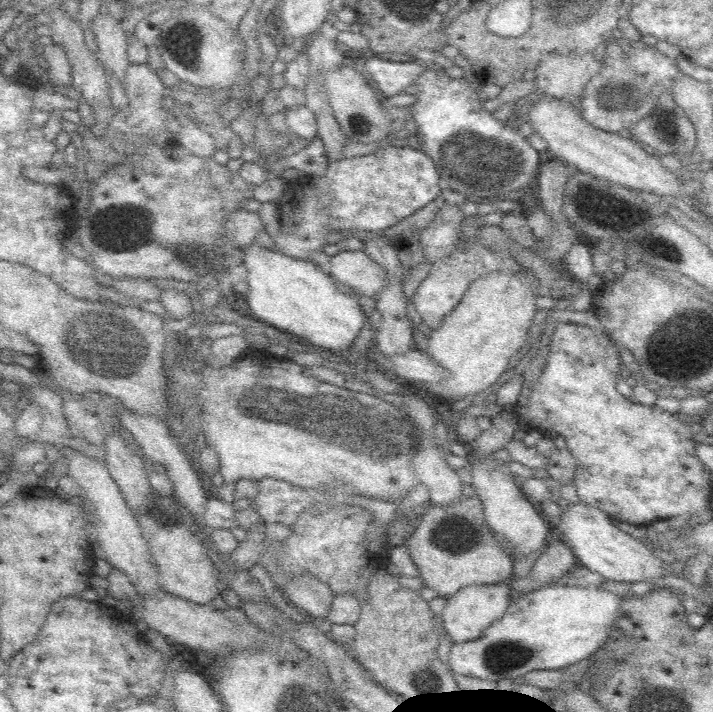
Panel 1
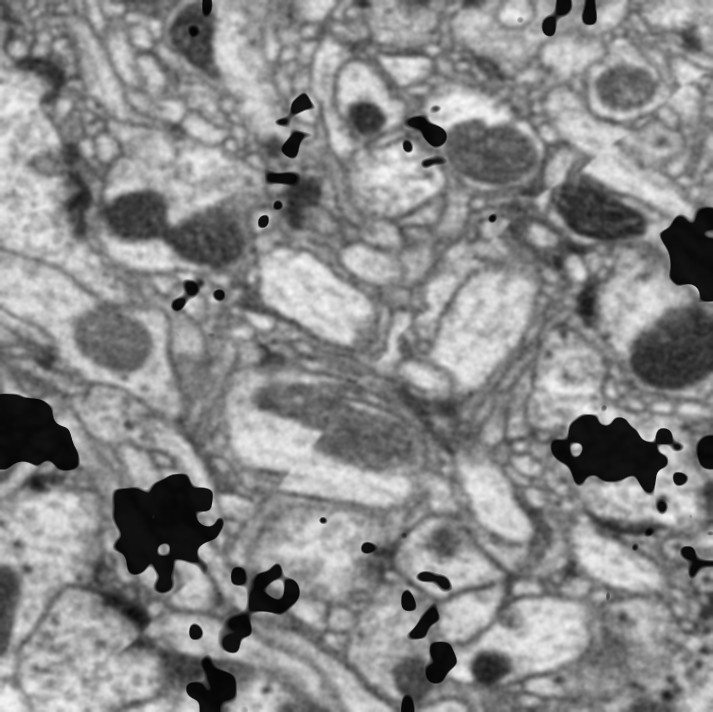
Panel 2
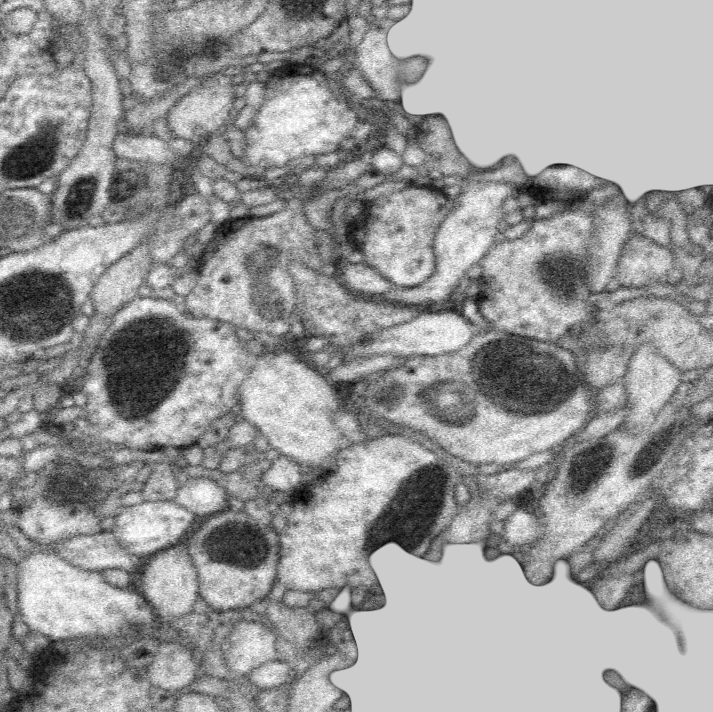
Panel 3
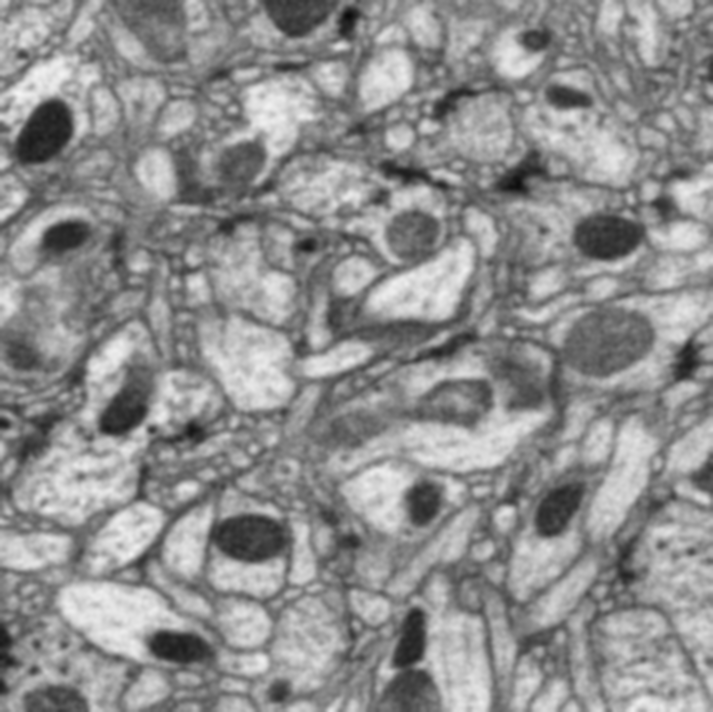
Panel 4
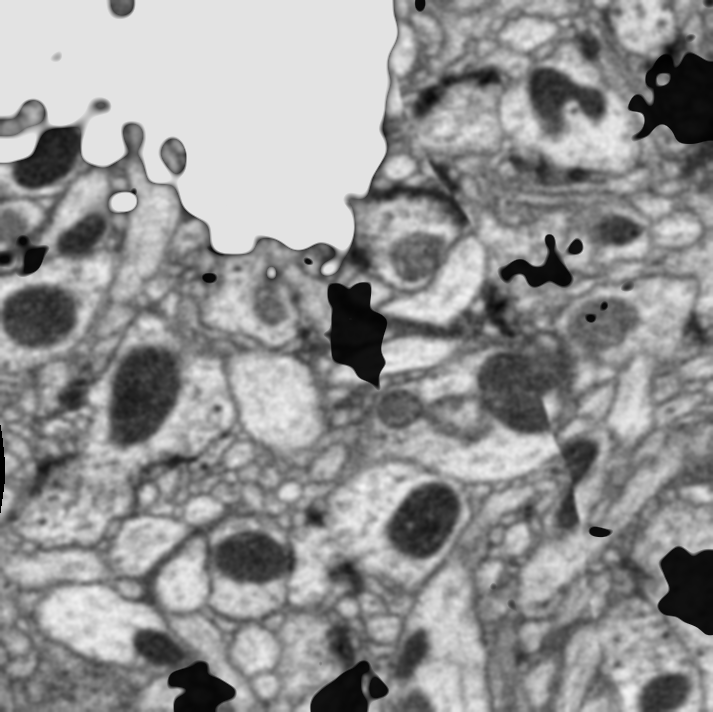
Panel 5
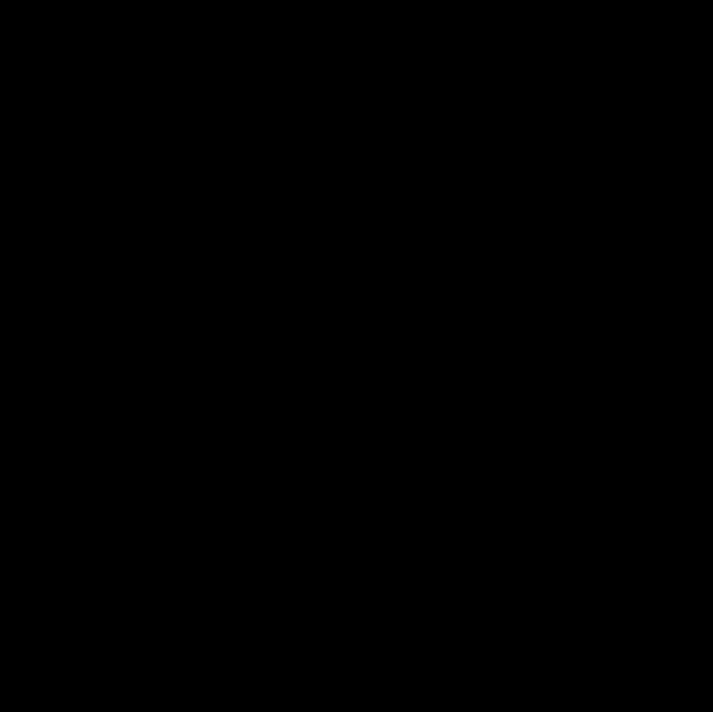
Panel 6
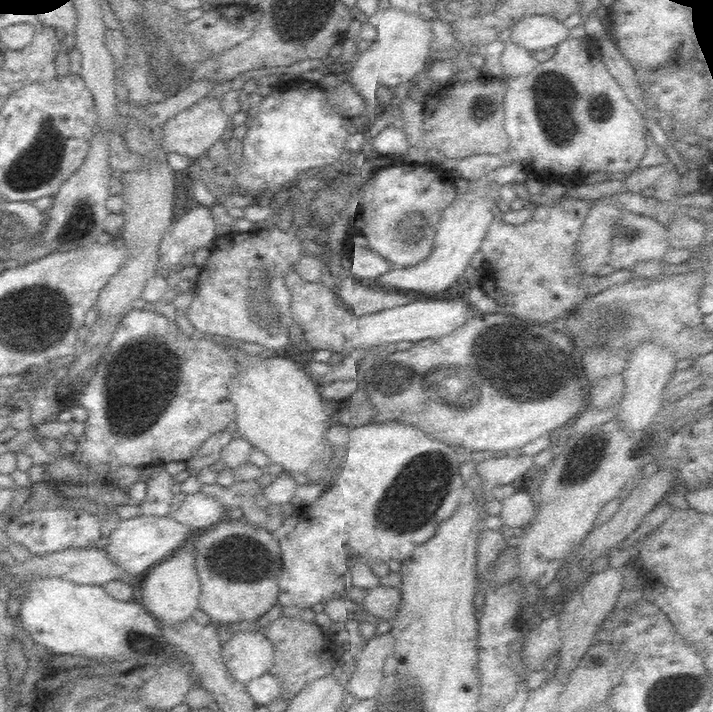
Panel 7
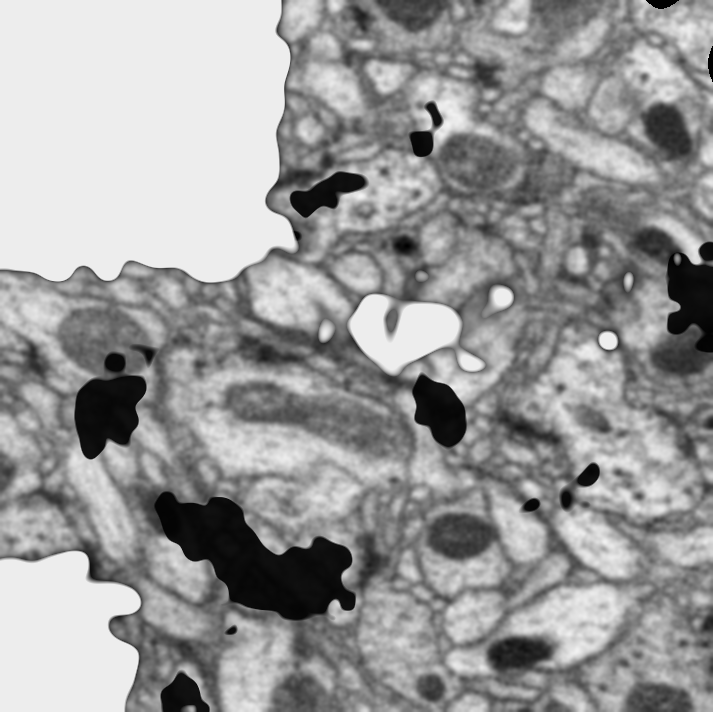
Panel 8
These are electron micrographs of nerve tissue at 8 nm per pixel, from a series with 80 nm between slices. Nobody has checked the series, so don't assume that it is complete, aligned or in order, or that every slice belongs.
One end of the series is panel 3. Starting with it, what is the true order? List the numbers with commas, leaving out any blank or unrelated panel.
3, 7, 5, 4, 8, 1, 2

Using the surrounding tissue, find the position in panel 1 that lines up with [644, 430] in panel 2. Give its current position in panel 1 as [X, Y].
[652, 423]

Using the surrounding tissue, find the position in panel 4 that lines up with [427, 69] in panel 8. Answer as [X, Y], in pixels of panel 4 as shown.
[285, 69]

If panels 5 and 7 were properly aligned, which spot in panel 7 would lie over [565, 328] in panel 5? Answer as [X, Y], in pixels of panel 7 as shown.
[572, 328]

